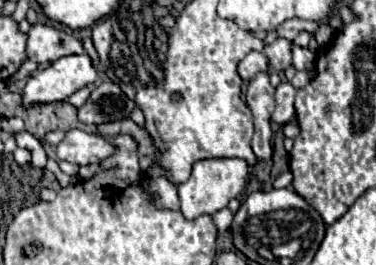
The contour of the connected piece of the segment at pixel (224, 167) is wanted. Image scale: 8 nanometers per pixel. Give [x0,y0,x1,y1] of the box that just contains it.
[180,159,248,219]

